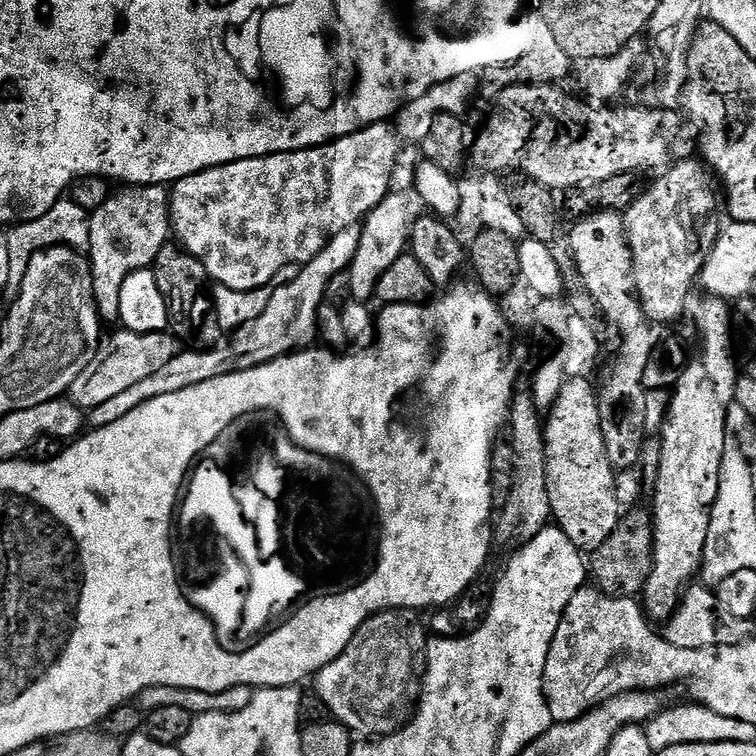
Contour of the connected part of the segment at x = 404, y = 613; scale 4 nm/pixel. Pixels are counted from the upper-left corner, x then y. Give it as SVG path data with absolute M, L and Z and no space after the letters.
M408 610L372 613L358 626L338 658L331 660L314 677L316 696L328 707L332 715L329 717L357 737L390 736L399 732L410 719L414 689L418 684L416 659L419 656L421 659L426 644L426 635L412 616L415 615Z

